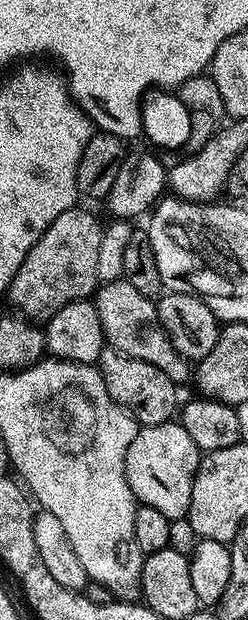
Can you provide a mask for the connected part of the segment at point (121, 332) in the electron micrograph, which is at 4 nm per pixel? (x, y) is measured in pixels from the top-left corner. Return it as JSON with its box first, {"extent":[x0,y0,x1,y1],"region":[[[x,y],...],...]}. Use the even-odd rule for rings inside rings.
{"extent":[94,277,194,385],"region":[[[121,277],[109,283],[100,283],[94,292],[94,302],[107,346],[130,357],[138,357],[138,361],[150,361],[150,365],[158,365],[158,369],[162,369],[162,373],[166,373],[166,377],[178,385],[184,385],[187,379],[189,382],[193,378],[194,371],[189,360],[180,356],[164,331],[155,302],[142,297],[142,293],[138,293],[138,289],[134,289],[127,279]]]}

